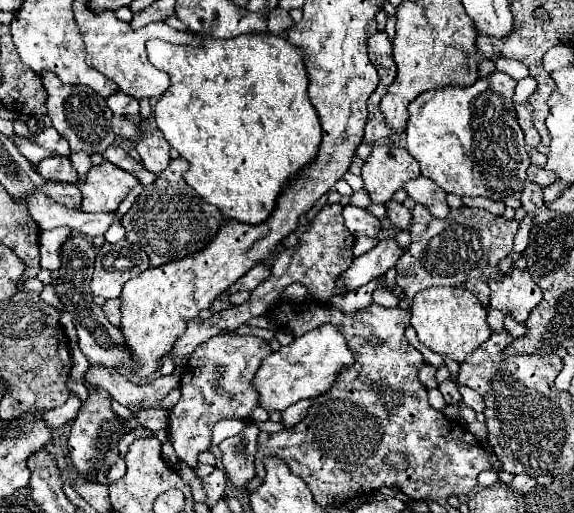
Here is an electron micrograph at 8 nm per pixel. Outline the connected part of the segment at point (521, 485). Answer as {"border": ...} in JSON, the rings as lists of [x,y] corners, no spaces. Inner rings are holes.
{"border":[[[518,474],[518,476],[514,476],[514,480],[512,480],[510,488],[512,488],[512,490],[516,490],[516,492],[520,492],[520,494],[526,494],[526,492],[530,492],[530,490],[534,490],[534,488],[536,488],[536,480],[534,480],[532,476]]]}

